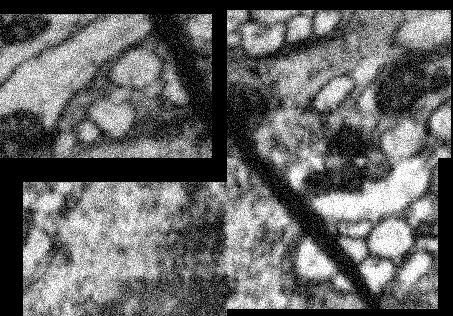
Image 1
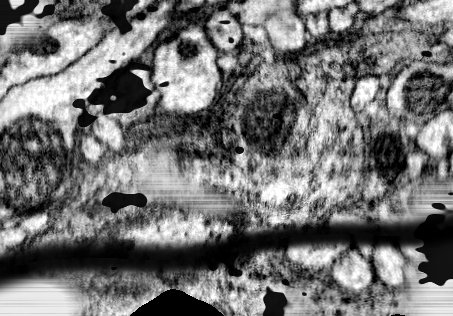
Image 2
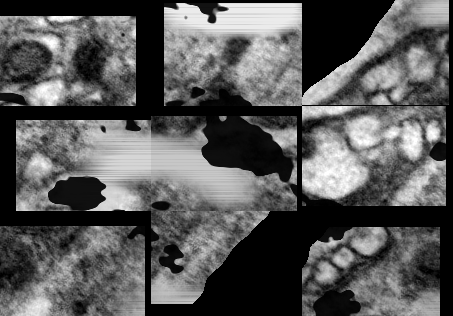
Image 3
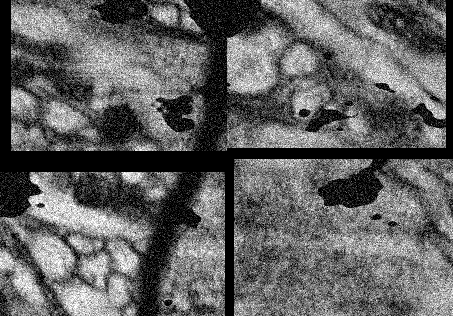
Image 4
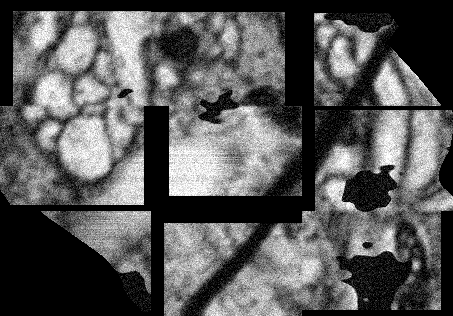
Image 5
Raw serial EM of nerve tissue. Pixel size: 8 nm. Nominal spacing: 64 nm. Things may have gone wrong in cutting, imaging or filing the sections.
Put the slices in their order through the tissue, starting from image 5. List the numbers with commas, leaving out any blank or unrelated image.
5, 4, 1, 3, 2

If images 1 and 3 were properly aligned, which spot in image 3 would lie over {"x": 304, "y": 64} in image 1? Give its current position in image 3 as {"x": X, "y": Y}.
{"x": 367, "y": 287}

